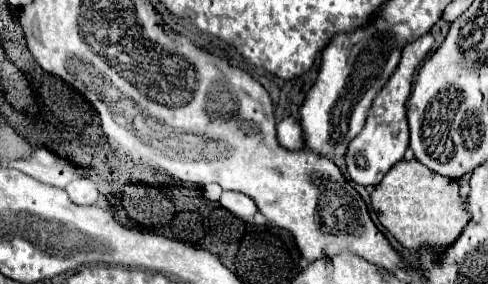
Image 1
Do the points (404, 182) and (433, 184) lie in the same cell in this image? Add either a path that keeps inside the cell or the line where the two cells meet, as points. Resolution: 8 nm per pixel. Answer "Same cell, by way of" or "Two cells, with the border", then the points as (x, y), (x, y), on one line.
Same cell, by way of (418, 184)

